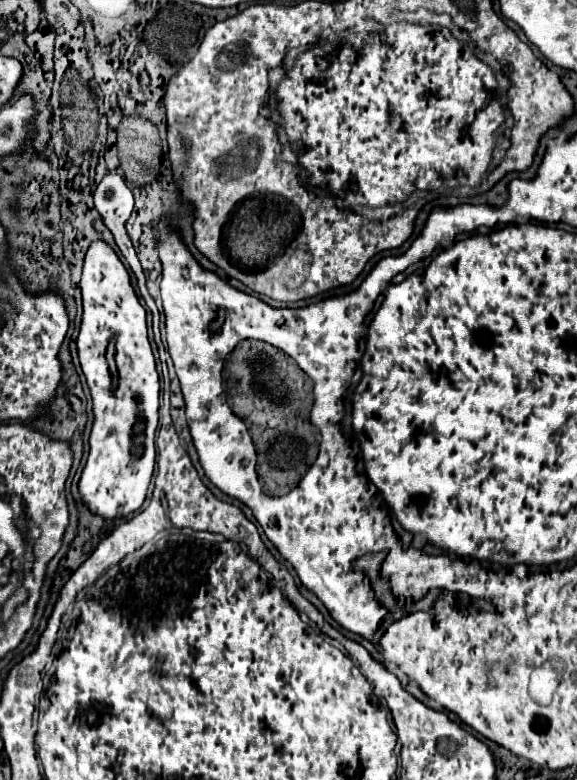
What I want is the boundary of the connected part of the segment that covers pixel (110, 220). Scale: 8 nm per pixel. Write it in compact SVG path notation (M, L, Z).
M108 172L102 178L102 182L98 184L98 188L94 192L94 206L102 214L106 228L114 234L114 240L116 240L120 252L124 254L124 258L128 260L132 272L136 274L140 294L144 296L148 308L158 316L156 304L152 300L152 296L148 294L148 290L146 290L146 278L144 278L144 272L142 272L140 262L136 258L134 246L132 246L132 242L130 242L130 238L126 234L126 228L124 228L124 224L130 218L130 212L134 208L134 198L132 198L130 188L126 186L126 182L124 182L124 178L120 174Z

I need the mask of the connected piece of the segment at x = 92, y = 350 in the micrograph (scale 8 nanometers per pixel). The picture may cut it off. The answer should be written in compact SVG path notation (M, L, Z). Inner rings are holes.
M96 240L88 248L80 288L84 314L78 334L78 358L94 402L94 424L90 432L90 452L78 482L78 492L92 514L104 520L114 520L136 512L146 500L156 468L154 432L158 428L160 378L146 334L146 312L132 288L128 270L114 248L106 242ZM110 340L114 340L116 346L116 378L110 374L106 364L106 348ZM136 396L142 396L142 404L136 402ZM138 416L144 416L148 426L146 452L136 460L132 456L132 424L136 424Z

